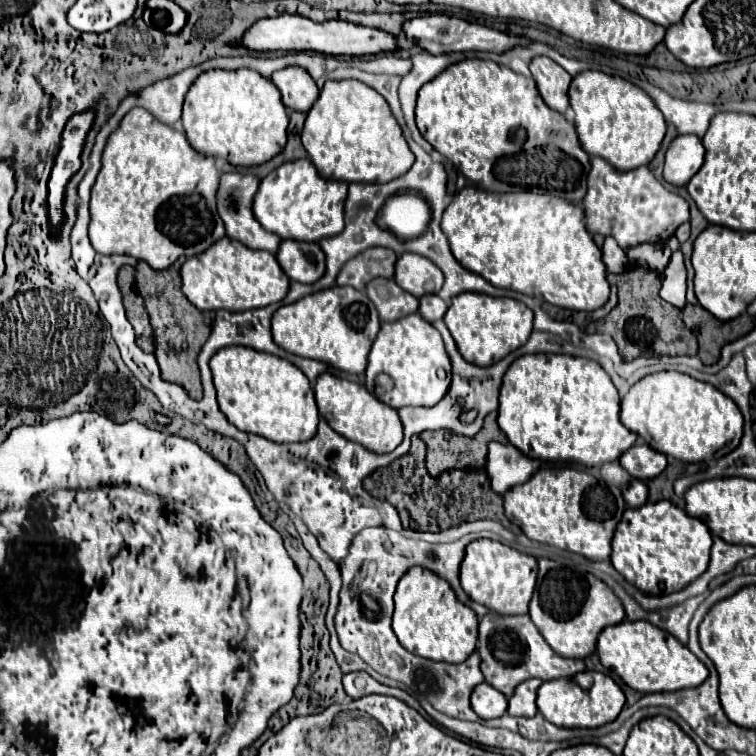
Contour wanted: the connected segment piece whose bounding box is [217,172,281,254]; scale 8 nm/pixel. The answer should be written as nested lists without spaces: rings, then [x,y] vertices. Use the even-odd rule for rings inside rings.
[[[239,172],[223,174],[221,184],[219,184],[219,192],[217,192],[217,212],[219,212],[221,220],[225,222],[225,230],[227,230],[229,238],[239,240],[247,248],[267,250],[267,252],[275,254],[279,250],[281,238],[267,232],[253,216],[253,196],[255,196],[257,188],[259,188],[259,178],[255,178],[251,174],[239,174]]]

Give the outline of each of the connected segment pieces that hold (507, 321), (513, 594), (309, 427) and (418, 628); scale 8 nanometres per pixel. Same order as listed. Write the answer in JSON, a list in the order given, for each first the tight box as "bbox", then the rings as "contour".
[{"bbox":[445,292,533,366],"contour":[[[465,292],[451,300],[445,324],[457,344],[459,354],[477,366],[491,366],[499,358],[523,346],[533,330],[533,312],[513,298],[493,298],[487,294]]]},{"bbox":[461,538,537,614],"contour":[[[489,538],[473,540],[465,548],[465,558],[461,562],[461,586],[471,600],[495,610],[497,614],[527,614],[535,582],[537,560],[533,556],[521,554],[511,546]]]},{"bbox":[209,346,319,442],"contour":[[[245,346],[221,348],[209,362],[217,390],[217,402],[227,420],[271,442],[305,442],[315,436],[319,412],[311,382],[291,362]]]},{"bbox":[393,568,477,662],"contour":[[[411,568],[397,584],[393,632],[411,654],[437,662],[465,662],[477,644],[477,614],[461,604],[451,586],[425,568]]]}]

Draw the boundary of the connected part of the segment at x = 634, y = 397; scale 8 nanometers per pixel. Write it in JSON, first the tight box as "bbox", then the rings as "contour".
{"bbox":[621,372,743,462],"contour":[[[657,372],[639,380],[621,402],[621,422],[639,434],[651,448],[683,462],[703,462],[723,458],[735,450],[743,436],[743,414],[729,396],[723,396],[715,386],[699,382],[681,372]]]}

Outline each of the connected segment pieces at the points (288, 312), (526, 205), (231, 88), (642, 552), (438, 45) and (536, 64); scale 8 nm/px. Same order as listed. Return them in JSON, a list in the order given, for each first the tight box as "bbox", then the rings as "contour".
[{"bbox":[271,286,381,374],"contour":[[[333,286],[309,294],[293,304],[281,306],[271,320],[273,340],[279,348],[303,358],[325,362],[349,374],[365,372],[367,354],[375,342],[379,326],[381,322],[375,304],[365,292],[351,286]]]},{"bbox":[441,186,609,312],"contour":[[[465,186],[455,194],[453,202],[445,208],[441,230],[451,242],[451,252],[455,260],[485,278],[489,284],[497,288],[515,290],[527,296],[535,296],[553,306],[561,306],[567,310],[583,310],[593,312],[601,308],[609,300],[609,282],[605,264],[601,260],[601,250],[593,242],[593,236],[585,228],[583,208],[579,204],[567,202],[563,198],[547,196],[547,194],[531,194],[531,192],[487,192],[475,186]]]},{"bbox":[181,70,287,166],"contour":[[[209,70],[189,88],[181,116],[193,150],[221,156],[233,166],[259,166],[277,156],[287,142],[287,110],[275,84],[253,70]]]},{"bbox":[611,502,711,596],"contour":[[[647,502],[641,508],[627,508],[615,530],[611,562],[615,570],[641,592],[663,596],[683,590],[709,566],[711,532],[699,518],[687,516],[675,504]]]},{"bbox":[403,14,531,54],"contour":[[[431,14],[431,16],[417,16],[411,18],[403,24],[403,34],[409,42],[417,44],[429,54],[453,54],[453,52],[471,52],[471,50],[489,50],[489,52],[503,52],[515,44],[527,44],[531,40],[519,38],[519,36],[509,36],[499,30],[481,26],[481,24],[471,24],[467,20],[455,18],[455,16],[445,16],[445,14]]]},{"bbox":[529,56,571,114],"contour":[[[537,56],[535,60],[531,60],[529,68],[545,104],[563,114],[569,108],[567,90],[571,84],[571,76],[567,76],[567,72],[559,68],[559,64],[545,56]]]}]

